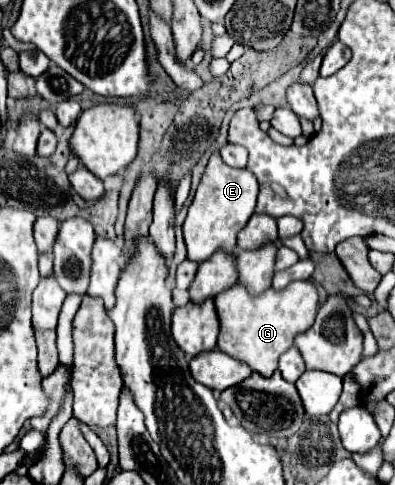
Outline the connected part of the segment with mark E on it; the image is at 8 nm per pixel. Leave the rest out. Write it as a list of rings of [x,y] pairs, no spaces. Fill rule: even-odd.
[[[215,152],[199,182],[199,188],[195,192],[195,198],[189,206],[183,224],[187,256],[195,262],[203,262],[219,248],[223,248],[225,252],[235,252],[237,232],[251,218],[257,204],[257,194],[259,194],[259,182],[255,174],[249,172],[247,168],[229,168]]]

